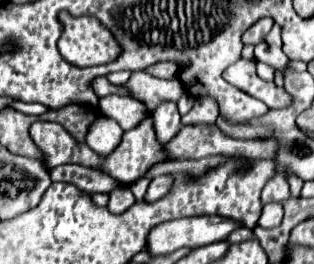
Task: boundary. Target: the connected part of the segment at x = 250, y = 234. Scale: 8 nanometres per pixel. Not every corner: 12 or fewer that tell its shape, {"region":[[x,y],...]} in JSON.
{"region":[[240,228],[233,231],[226,241],[239,243],[254,237],[253,230]]}

